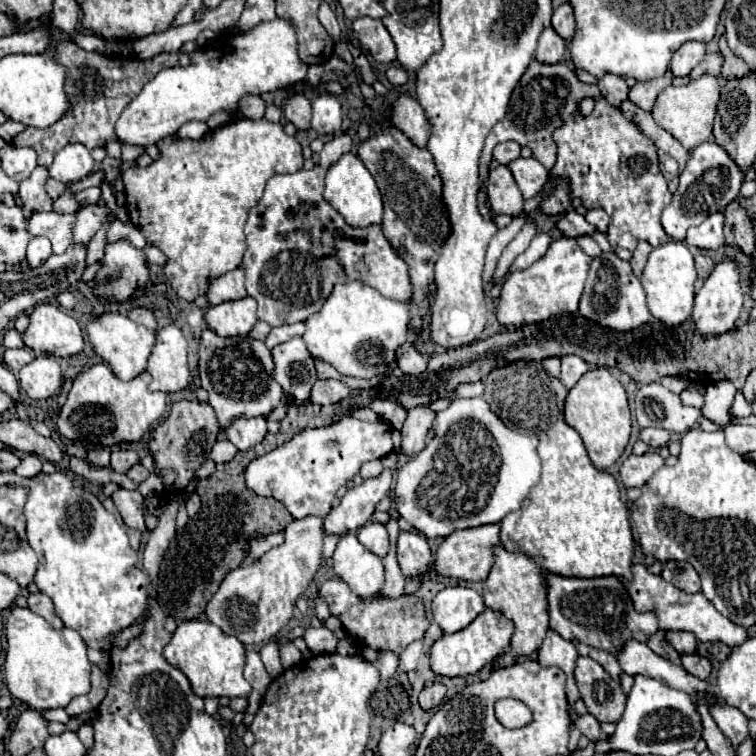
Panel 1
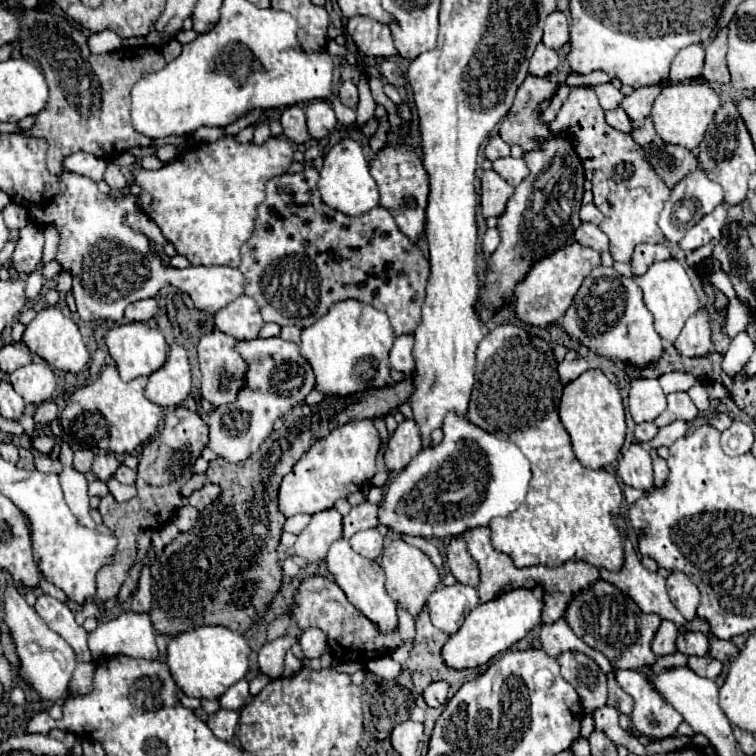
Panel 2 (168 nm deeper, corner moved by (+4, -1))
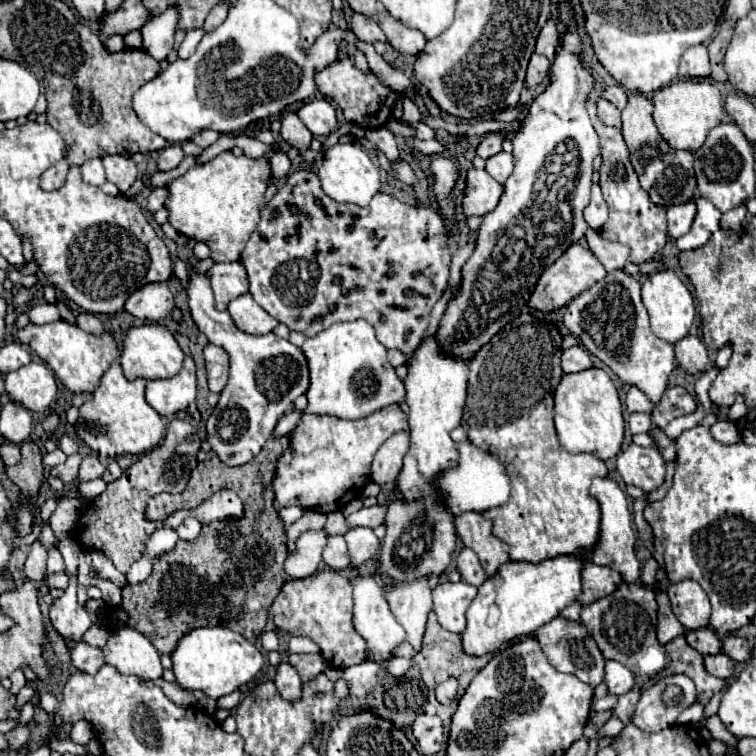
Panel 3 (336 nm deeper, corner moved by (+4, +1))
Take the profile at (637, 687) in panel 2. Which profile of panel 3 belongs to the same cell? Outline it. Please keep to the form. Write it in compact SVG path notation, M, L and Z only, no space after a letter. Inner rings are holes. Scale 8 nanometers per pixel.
M607 660L605 682L607 682L611 694L623 694L623 692L635 688L635 674L631 670L627 670L623 664Z

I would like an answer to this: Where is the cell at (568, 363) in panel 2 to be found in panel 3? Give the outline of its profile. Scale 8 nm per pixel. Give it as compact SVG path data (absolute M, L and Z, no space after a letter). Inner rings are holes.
M573 346L573 348L563 350L563 354L561 354L561 368L563 368L565 374L583 372L583 370L591 368L589 352L583 346Z

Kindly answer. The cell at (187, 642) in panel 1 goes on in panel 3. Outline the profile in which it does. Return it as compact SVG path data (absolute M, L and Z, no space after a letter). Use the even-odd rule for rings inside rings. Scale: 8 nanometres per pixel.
M225 626L195 628L187 632L171 652L171 660L177 684L181 688L191 692L201 690L211 698L231 694L241 684L247 684L263 666L263 656L257 646Z

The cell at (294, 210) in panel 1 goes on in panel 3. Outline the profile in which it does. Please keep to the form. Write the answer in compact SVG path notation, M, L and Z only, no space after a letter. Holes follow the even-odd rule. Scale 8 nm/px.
M297 170L293 174L287 176L285 184L277 190L277 194L267 202L263 214L261 214L261 222L255 228L255 232L251 234L243 254L241 254L241 264L247 270L249 276L249 294L255 298L255 302L273 318L277 318L281 324L285 324L289 330L299 330L305 336L315 336L317 332L325 330L327 326L341 322L341 320L357 320L357 318L365 318L369 324L375 326L377 330L377 340L387 346L387 348L397 348L405 354L413 352L419 342L423 332L429 326L429 314L431 308L435 306L435 302L443 296L447 284L449 284L449 266L451 266L451 250L449 250L449 240L443 234L443 222L441 216L433 210L433 208L421 208L415 204L407 204L397 200L395 196L389 196L385 192L377 192L371 200L369 206L361 208L355 204L339 204L335 200L331 200L319 184L319 178L315 172L309 170Z

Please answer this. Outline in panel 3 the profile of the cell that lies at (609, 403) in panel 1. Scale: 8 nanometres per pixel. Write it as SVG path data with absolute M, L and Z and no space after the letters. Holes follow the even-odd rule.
M589 368L577 374L565 374L555 390L555 428L561 446L571 454L593 454L599 460L615 458L623 442L623 414L619 394L605 370Z

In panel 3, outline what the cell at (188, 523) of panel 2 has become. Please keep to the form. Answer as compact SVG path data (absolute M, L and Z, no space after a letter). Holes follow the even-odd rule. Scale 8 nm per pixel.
M193 516L185 518L181 522L181 526L177 528L177 534L179 534L181 540L193 540L193 538L199 536L199 532L201 532L201 522L197 518L193 518Z

